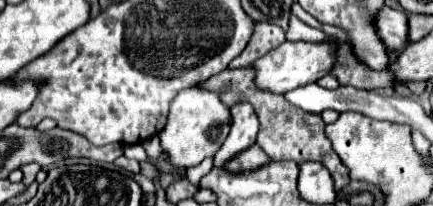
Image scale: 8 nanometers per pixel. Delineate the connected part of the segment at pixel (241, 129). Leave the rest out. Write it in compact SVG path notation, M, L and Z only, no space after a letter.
M238 103L232 107L232 129L226 137L220 151L214 155L214 165L222 167L236 157L236 153L242 153L244 149L256 145L256 135L260 129L260 121L248 103Z

